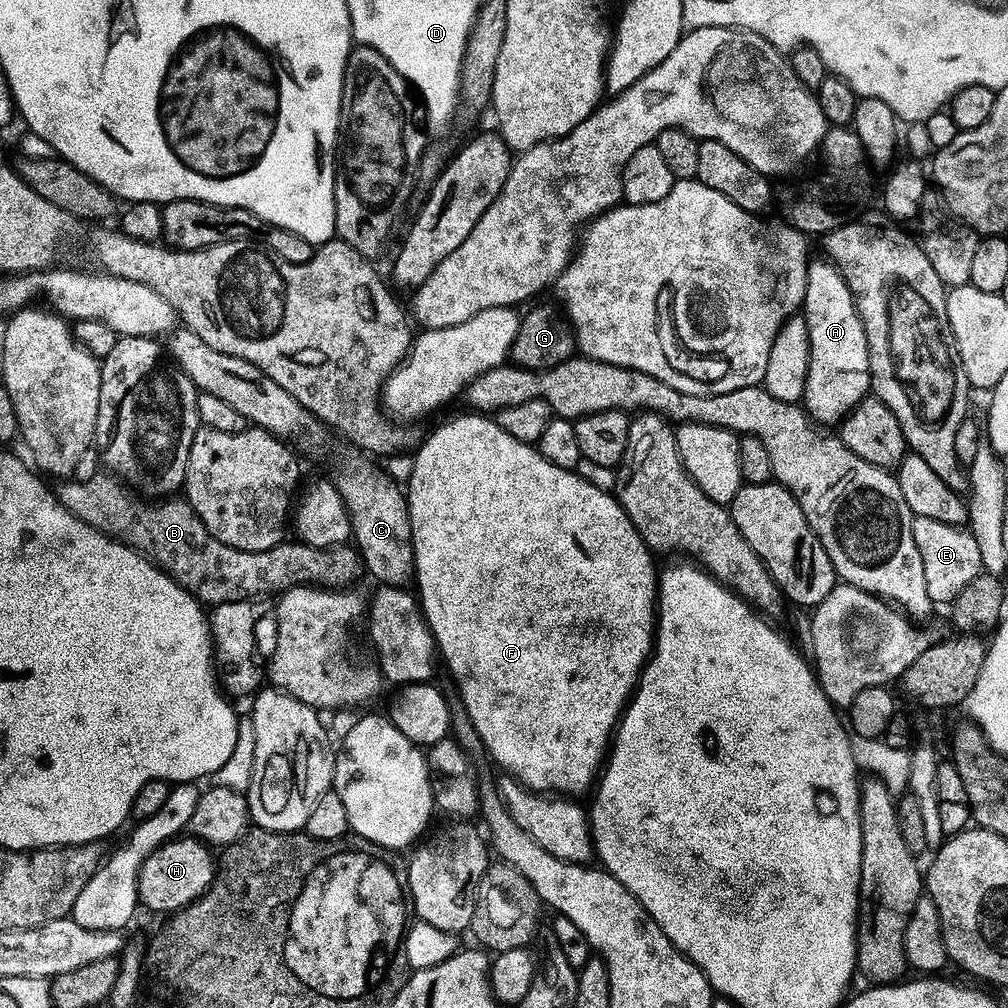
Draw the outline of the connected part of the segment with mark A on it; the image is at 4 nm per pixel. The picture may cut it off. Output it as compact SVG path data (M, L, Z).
M824 258L819 259L813 259L809 263L808 285L802 309L802 317L809 328L810 342L809 374L806 378L802 407L817 425L833 424L836 426L845 420L863 400L867 400L872 392L870 346L866 342L866 330L862 326L862 318L858 314L854 294L850 294L850 286L846 286L835 264Z

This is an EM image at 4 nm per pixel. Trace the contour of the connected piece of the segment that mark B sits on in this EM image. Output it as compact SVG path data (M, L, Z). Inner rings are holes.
M99 474L90 482L80 482L75 478L61 483L58 495L61 504L70 510L82 522L86 522L91 528L97 530L103 536L109 536L119 544L125 544L141 556L152 561L173 580L178 582L199 600L201 605L217 608L230 602L242 602L243 600L255 601L256 596L268 596L271 592L283 594L291 588L305 586L319 586L329 590L344 590L362 576L362 561L359 551L352 546L338 548L315 548L309 544L299 542L285 542L279 544L274 550L265 552L243 552L237 548L226 546L206 530L202 518L198 518L196 511L188 505L187 499L168 498L163 502L153 502L148 498L141 498L135 491L122 486L121 481L111 474Z

